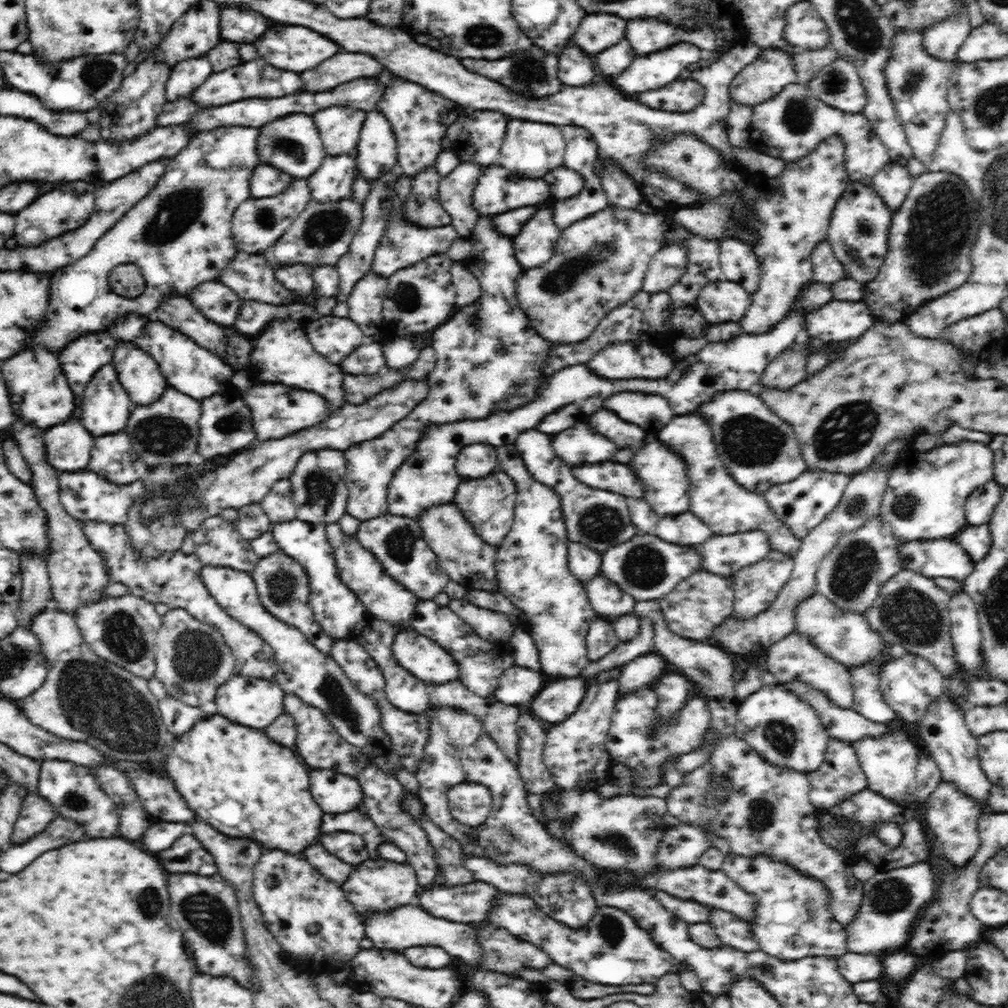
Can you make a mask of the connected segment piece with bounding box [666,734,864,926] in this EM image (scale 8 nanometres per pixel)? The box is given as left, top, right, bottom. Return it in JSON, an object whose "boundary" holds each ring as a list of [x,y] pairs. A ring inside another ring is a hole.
{"boundary":[[[735,734],[726,735],[715,742],[711,753],[704,764],[685,774],[683,783],[673,787],[667,796],[667,812],[679,818],[682,823],[689,822],[704,829],[714,831],[717,836],[725,838],[731,852],[740,855],[765,854],[774,860],[779,860],[806,876],[819,880],[827,893],[832,895],[830,900],[833,908],[834,920],[846,926],[854,921],[861,912],[861,902],[864,896],[863,882],[854,877],[852,863],[841,853],[830,848],[820,837],[817,830],[818,808],[810,802],[810,781],[807,773],[793,772],[790,769],[778,768],[770,764],[762,755],[755,752],[741,738]],[[712,775],[724,776],[730,779],[732,792],[728,798],[718,798],[716,804],[705,806],[705,792]]]}

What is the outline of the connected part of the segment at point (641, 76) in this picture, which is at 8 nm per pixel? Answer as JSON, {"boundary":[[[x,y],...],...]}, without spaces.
{"boundary":[[[672,46],[650,56],[636,58],[624,74],[616,78],[616,86],[627,96],[664,89],[680,79],[690,64],[702,61],[704,51],[697,46]]]}

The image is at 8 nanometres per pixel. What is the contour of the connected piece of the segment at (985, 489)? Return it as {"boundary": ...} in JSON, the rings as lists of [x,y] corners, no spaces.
{"boundary":[[[992,480],[978,487],[970,494],[965,505],[965,519],[968,525],[980,526],[990,522],[996,504],[1000,500],[1002,486]]]}

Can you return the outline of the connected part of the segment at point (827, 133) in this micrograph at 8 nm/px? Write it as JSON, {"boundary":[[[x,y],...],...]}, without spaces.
{"boundary":[[[790,84],[784,86],[784,89],[771,100],[761,102],[751,106],[753,110],[750,138],[748,148],[753,151],[768,154],[774,158],[781,158],[786,161],[795,161],[799,158],[806,157],[818,148],[822,142],[825,142],[830,137],[836,137],[841,140],[844,148],[844,158],[847,168],[847,176],[854,182],[871,184],[874,175],[888,162],[891,158],[888,149],[878,135],[874,132],[872,123],[866,118],[862,112],[860,113],[844,113],[843,110],[835,109],[833,106],[828,106],[825,102],[819,101],[808,90],[806,84]]]}

